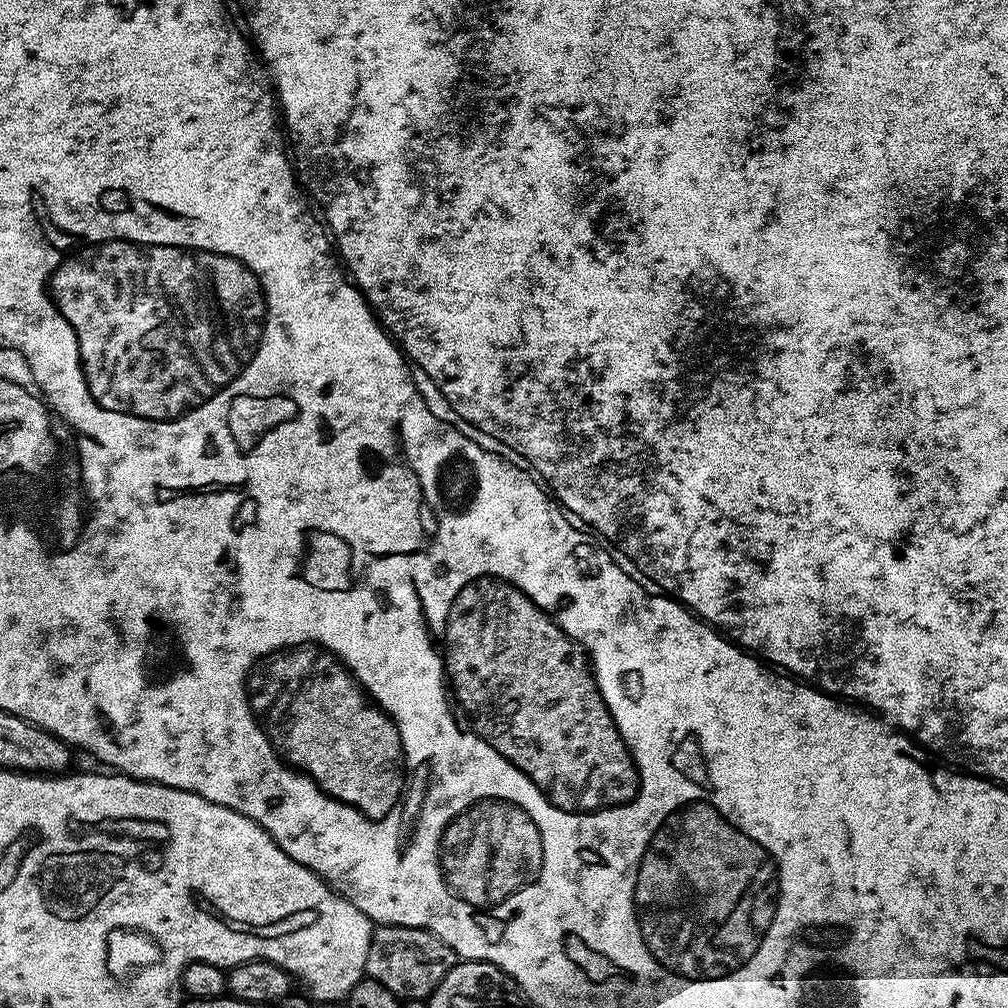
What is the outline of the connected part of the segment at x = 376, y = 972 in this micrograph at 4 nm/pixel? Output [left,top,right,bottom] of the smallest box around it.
[366,924,458,1000]

